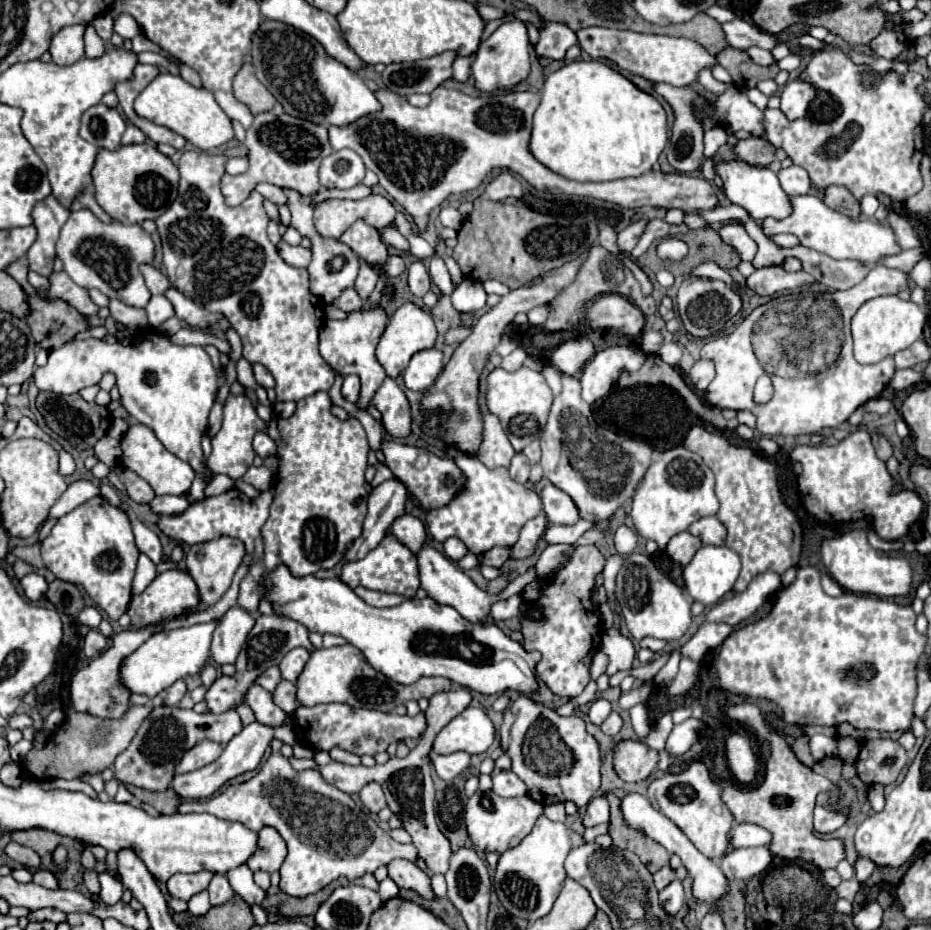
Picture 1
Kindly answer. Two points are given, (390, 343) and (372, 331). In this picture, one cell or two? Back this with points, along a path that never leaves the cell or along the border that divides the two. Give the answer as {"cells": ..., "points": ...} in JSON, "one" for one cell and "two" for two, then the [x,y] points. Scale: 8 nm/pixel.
{"cells":"two","points":[[387,376],[386,370],[380,365],[376,357],[376,349],[388,323],[390,323],[391,317]]}

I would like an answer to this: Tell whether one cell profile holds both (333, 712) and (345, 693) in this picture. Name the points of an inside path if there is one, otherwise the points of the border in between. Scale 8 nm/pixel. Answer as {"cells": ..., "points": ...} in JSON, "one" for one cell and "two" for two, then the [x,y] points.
{"cells":"two","points":[[299,706],[314,707],[314,705],[328,703],[347,703],[348,705],[357,708],[375,709],[376,711],[383,712],[395,712]]}

